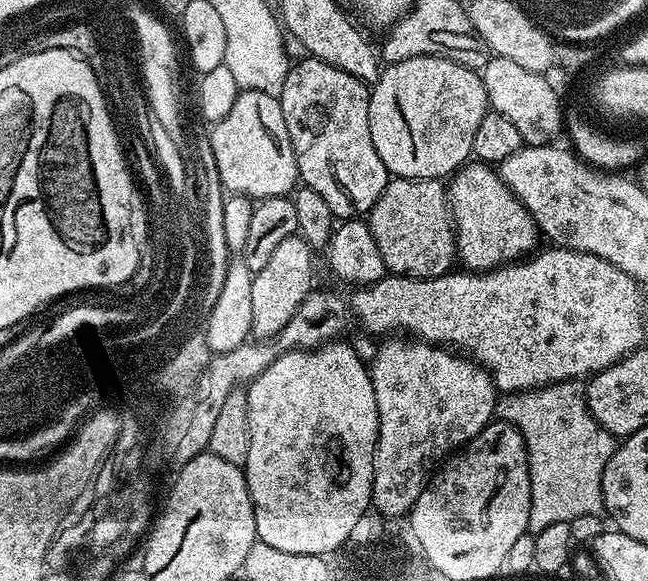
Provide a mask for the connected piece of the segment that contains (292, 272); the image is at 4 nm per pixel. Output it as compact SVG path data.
M297 234L286 238L278 245L274 254L270 254L266 266L262 266L262 270L255 272L250 286L250 299L254 314L252 319L253 337L277 336L282 330L282 326L286 326L286 322L290 322L290 318L294 318L298 306L302 306L302 302L314 288L312 256L314 256L314 249Z

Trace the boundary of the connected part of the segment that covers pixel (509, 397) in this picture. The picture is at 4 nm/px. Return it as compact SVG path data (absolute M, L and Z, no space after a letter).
M563 380L560 384L547 384L530 392L504 394L498 400L499 419L514 425L522 434L528 451L530 470L530 522L528 531L535 534L554 526L554 522L568 522L581 514L600 516L604 512L602 474L618 444L612 435L590 414L584 401L584 388L577 381Z

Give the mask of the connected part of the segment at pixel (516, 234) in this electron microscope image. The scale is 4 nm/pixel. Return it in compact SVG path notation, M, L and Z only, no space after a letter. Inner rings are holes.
M479 162L465 164L463 168L456 169L447 181L446 191L448 210L456 230L456 254L465 269L486 272L489 268L498 268L502 264L511 264L527 257L537 247L538 229L534 218L520 199L508 189L506 182L502 182L499 171L493 165Z

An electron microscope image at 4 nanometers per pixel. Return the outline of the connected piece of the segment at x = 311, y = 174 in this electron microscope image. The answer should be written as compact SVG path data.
M301 58L297 59L295 63L289 67L288 73L286 74L286 86L282 86L282 90L278 97L280 105L282 106L282 118L286 118L286 130L290 134L290 142L294 146L296 171L299 179L302 181L303 187L316 191L316 193L326 201L326 206L330 206L333 217L336 218L352 218L357 214L367 214L371 212L373 206L378 202L382 190L386 190L386 186L390 179L390 173L386 170L382 158L378 158L378 150L374 150L374 138L370 138L369 95L369 85L364 84L361 80L354 78L350 74L346 74L346 70L338 70L338 66L330 66L321 60Z

